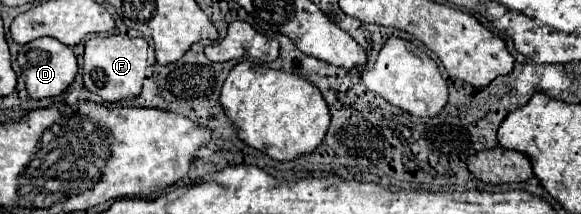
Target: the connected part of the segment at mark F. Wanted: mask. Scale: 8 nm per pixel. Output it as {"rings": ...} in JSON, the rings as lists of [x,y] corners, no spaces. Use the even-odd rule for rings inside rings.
{"rings":[[[121,34],[91,36],[83,54],[83,82],[89,92],[99,94],[107,102],[117,102],[129,96],[137,96],[143,86],[147,68],[147,40],[129,38]]]}

